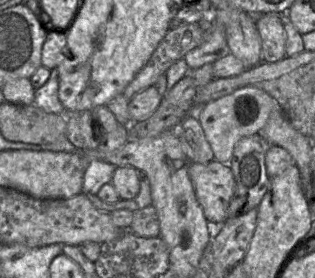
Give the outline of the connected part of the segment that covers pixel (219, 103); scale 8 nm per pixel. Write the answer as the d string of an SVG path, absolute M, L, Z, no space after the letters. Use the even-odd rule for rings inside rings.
M245 86L197 108L196 115L211 146L214 160L229 164L234 145L243 137L261 134L270 113L276 107L280 106L267 92L255 86Z

